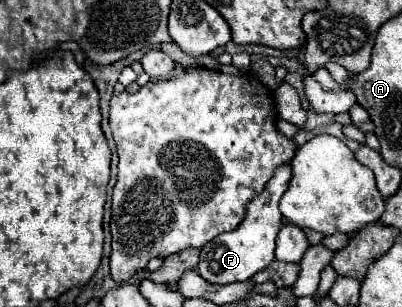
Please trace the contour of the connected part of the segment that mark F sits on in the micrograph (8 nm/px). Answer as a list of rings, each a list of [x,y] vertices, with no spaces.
[[[286,164],[284,168],[278,168],[274,178],[264,190],[264,196],[258,196],[248,204],[248,214],[236,230],[222,232],[220,236],[216,236],[216,240],[210,240],[208,244],[204,244],[200,252],[200,262],[198,262],[198,272],[204,280],[212,284],[246,282],[274,260],[276,236],[282,226],[282,212],[278,208],[278,202],[286,192],[288,180],[290,180],[290,164]]]

